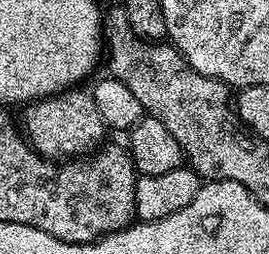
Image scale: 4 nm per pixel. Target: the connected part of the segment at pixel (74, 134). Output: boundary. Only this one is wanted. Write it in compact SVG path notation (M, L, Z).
M68 88L61 90L58 94L50 94L48 98L40 98L38 102L26 103L22 107L22 110L22 133L25 135L27 141L31 143L33 149L38 154L42 154L44 158L52 160L75 160L80 156L90 155L104 141L102 138L103 133L105 133L105 127L101 120L101 112L97 112L97 104L86 89Z

